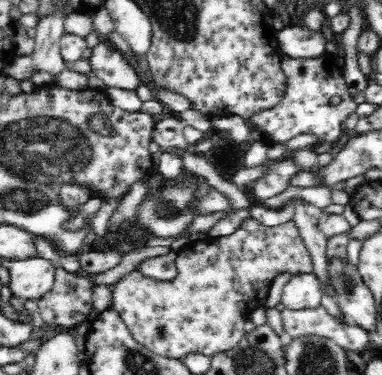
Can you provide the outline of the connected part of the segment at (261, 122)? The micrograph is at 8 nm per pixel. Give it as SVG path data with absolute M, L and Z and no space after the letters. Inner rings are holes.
M327 55L310 59L292 59L283 56L280 68L283 69L287 78L286 96L274 107L260 109L249 119L255 123L254 127L258 127L263 132L265 138L261 141L284 144L292 137L302 134L313 134L317 136L319 142L336 141L342 133L341 123L358 107L348 94L343 70L338 69L332 63L332 57ZM336 96L344 103L332 106L330 97Z

